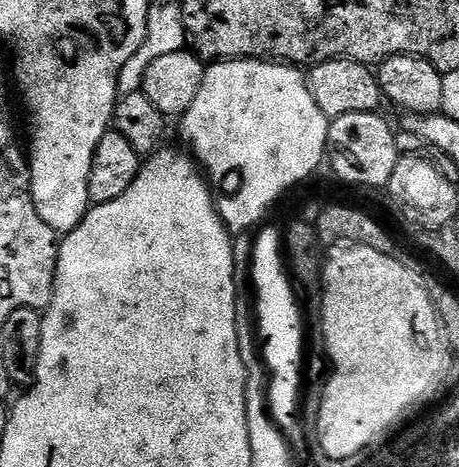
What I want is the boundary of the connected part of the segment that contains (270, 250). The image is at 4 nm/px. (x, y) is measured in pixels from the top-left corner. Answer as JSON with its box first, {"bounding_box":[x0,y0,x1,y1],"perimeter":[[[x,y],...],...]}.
{"bounding_box":[251,227,305,427],"perimeter":[[[264,227],[256,232],[258,235],[255,235],[253,245],[251,270],[255,292],[255,327],[263,344],[263,362],[269,378],[267,406],[278,427],[293,427],[293,420],[299,417],[297,402],[301,399],[301,342],[305,335],[301,332],[301,311],[293,296],[294,284],[283,258],[282,228]]]}

